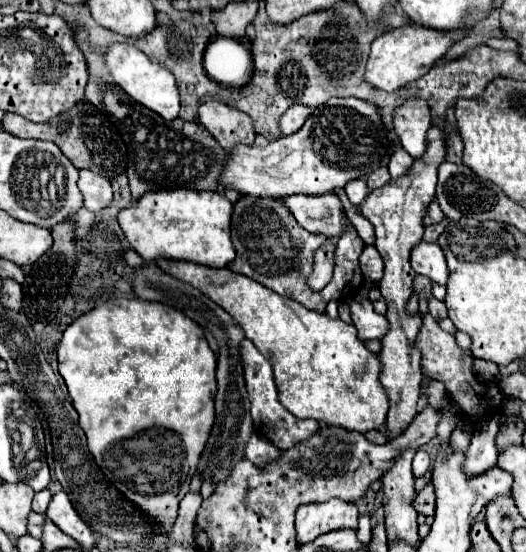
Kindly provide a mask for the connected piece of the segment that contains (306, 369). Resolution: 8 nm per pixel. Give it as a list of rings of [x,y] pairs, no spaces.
[[[159,258],[157,266],[173,278],[199,288],[241,324],[247,338],[271,362],[281,404],[297,418],[313,418],[319,424],[339,426],[361,434],[385,426],[391,402],[379,382],[383,364],[379,356],[369,352],[357,338],[353,324],[307,310],[299,302],[282,297],[229,268],[215,270],[165,258]]]

